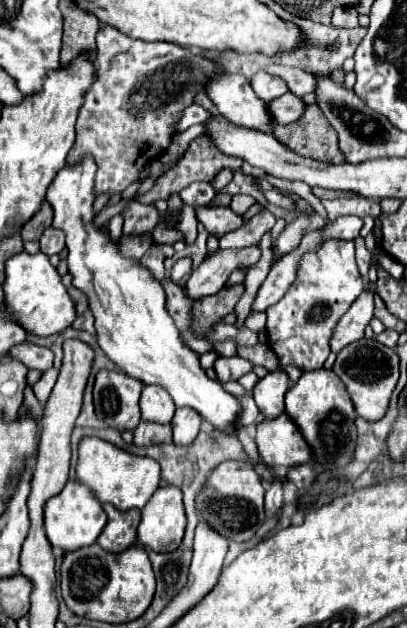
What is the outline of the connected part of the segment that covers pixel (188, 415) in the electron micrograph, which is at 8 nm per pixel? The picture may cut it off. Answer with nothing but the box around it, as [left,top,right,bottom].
[171,409,201,445]

